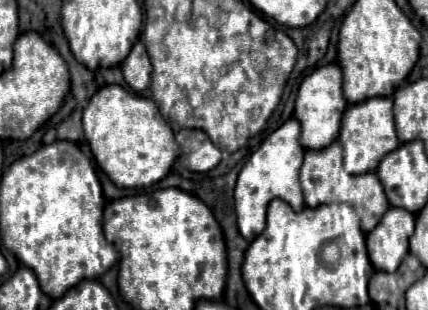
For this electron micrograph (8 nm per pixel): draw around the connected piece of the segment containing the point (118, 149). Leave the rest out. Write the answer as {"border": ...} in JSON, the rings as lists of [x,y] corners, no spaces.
{"border":[[[111,84],[111,86],[103,86],[87,104],[87,108],[83,110],[83,130],[85,130],[85,138],[89,140],[91,152],[97,160],[97,164],[101,166],[101,170],[111,178],[111,182],[119,188],[149,188],[153,184],[157,184],[161,178],[165,178],[179,154],[179,146],[175,142],[173,130],[171,126],[163,120],[163,116],[159,114],[157,104],[141,94],[135,94],[123,86]]]}

